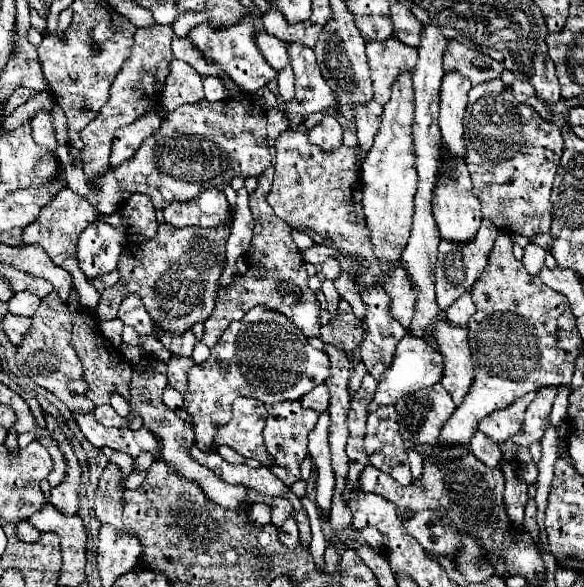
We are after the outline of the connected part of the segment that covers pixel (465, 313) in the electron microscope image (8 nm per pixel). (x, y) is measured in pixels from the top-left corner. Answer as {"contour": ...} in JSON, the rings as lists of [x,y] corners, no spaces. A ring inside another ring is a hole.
{"contour":[[[468,292],[468,294],[460,296],[460,300],[456,304],[452,304],[452,308],[448,308],[446,318],[452,326],[466,326],[472,314],[474,314],[474,304],[472,304],[472,296]]]}

